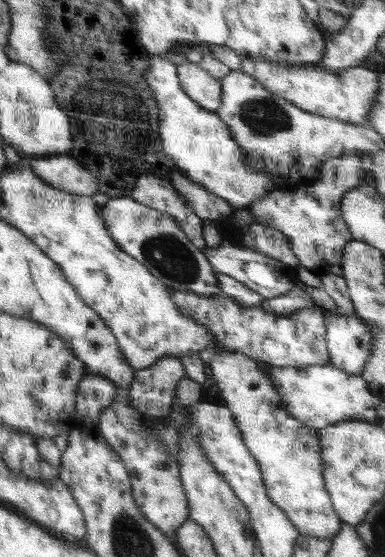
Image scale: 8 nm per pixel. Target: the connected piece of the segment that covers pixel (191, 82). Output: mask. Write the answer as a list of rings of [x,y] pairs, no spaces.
[[[184,60],[177,66],[182,91],[202,108],[216,112],[222,98],[221,81],[197,63]]]

